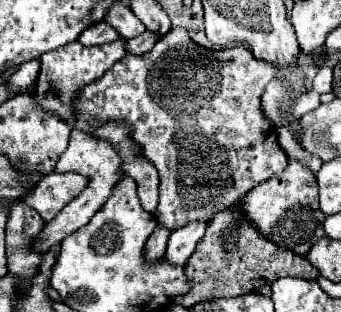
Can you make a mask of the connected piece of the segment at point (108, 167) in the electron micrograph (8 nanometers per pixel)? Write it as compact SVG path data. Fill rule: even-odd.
M73 130L71 138L69 138L69 148L61 154L57 168L65 168L65 172L77 172L89 178L89 186L75 198L71 200L49 224L45 224L45 228L39 232L39 236L33 242L33 250L35 252L47 252L49 248L53 248L55 244L61 244L61 240L69 234L73 234L75 230L79 230L97 210L103 208L103 204L107 202L107 198L113 194L113 188L117 186L119 180L123 180L125 172L123 172L123 160L119 158L119 152L115 150L115 146L111 146L111 142L95 138L87 132L81 130Z

